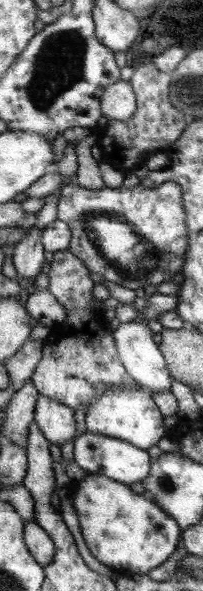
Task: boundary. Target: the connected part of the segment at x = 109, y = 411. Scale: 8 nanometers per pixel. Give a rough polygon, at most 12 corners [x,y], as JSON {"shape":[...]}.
{"shape":[[114,387],[84,415],[86,432],[145,450],[166,434],[142,387]]}

